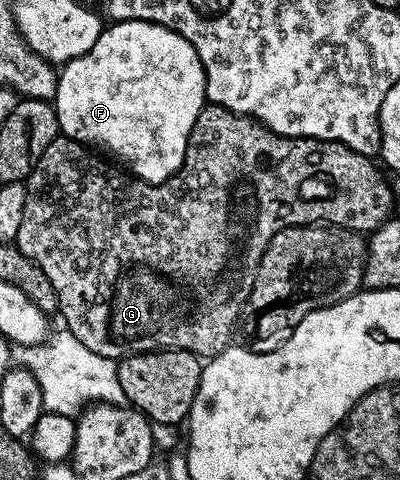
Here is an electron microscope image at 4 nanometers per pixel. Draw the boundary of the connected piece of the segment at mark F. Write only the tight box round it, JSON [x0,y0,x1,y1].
[54,19,206,183]

